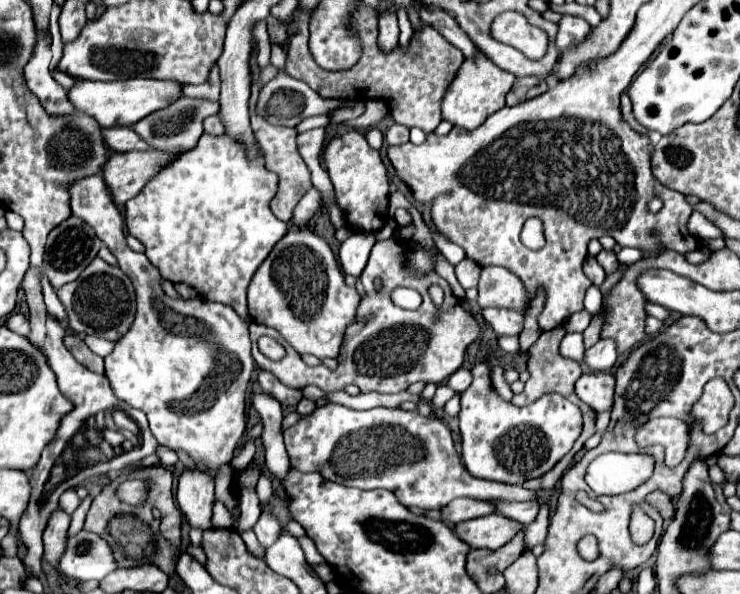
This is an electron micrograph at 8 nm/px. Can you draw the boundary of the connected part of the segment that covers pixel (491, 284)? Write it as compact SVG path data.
M487 266L481 270L479 280L479 306L481 308L513 308L523 310L527 292L519 278L501 266Z

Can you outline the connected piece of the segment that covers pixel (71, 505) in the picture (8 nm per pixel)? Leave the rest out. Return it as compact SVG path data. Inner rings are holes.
M67 490L67 492L63 492L63 496L61 496L61 500L59 500L59 508L63 508L67 514L73 514L75 512L75 508L79 506L79 498L77 498L77 494L75 494L75 490Z

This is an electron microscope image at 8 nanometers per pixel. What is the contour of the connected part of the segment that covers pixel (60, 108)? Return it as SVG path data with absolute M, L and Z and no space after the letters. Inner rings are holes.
M37 32L37 46L31 62L25 66L27 87L45 106L49 114L65 116L73 114L73 104L67 100L67 90L57 84L49 72L51 62L51 38Z

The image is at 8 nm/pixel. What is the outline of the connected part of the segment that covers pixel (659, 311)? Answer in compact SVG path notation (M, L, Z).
M647 302L645 310L649 316L665 321L670 316L670 311L660 305Z

